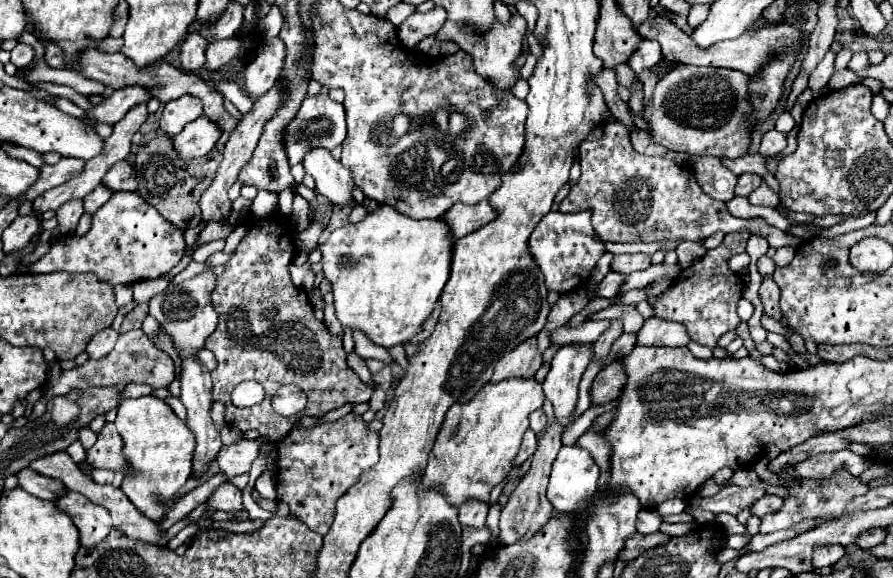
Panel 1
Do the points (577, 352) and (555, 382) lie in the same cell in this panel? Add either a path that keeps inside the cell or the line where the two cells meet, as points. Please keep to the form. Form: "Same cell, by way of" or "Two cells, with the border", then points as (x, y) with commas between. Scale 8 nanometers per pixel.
Same cell, by way of (555, 378)

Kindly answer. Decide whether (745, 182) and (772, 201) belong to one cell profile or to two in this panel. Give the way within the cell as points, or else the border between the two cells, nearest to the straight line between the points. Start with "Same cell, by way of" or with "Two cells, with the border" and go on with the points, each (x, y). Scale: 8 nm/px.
Two cells, with the border (749, 198), (749, 196), (752, 194), (752, 191), (755, 191), (761, 185), (761, 182), (763, 180)

